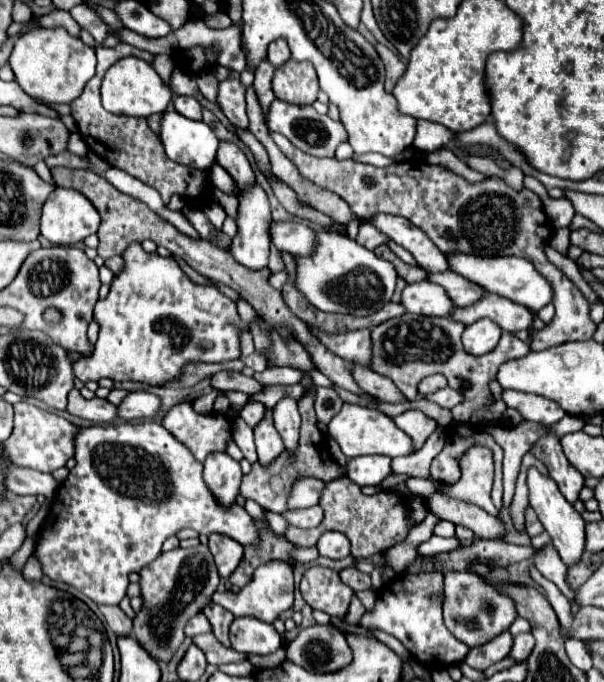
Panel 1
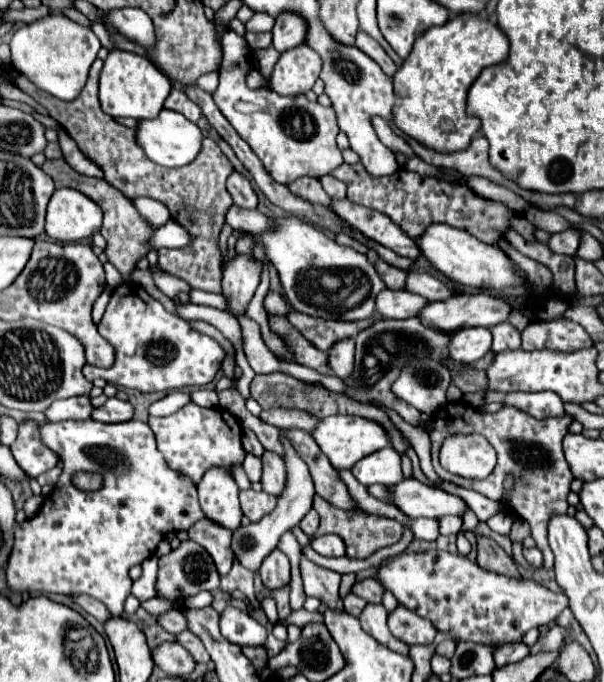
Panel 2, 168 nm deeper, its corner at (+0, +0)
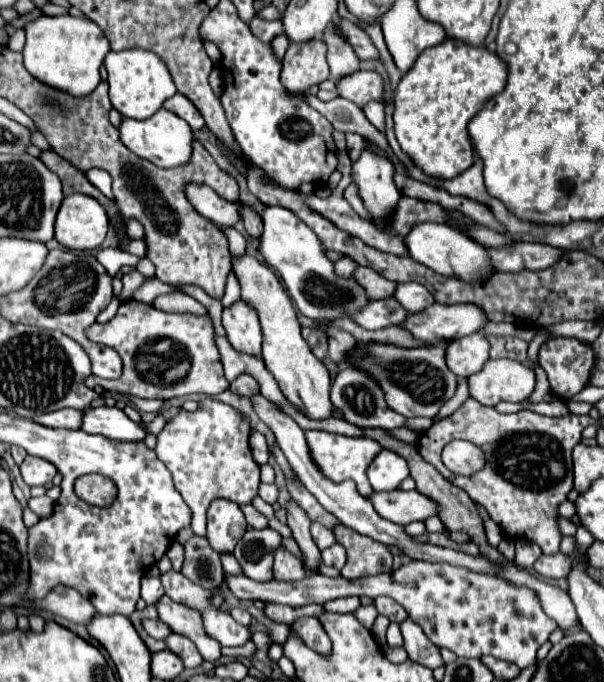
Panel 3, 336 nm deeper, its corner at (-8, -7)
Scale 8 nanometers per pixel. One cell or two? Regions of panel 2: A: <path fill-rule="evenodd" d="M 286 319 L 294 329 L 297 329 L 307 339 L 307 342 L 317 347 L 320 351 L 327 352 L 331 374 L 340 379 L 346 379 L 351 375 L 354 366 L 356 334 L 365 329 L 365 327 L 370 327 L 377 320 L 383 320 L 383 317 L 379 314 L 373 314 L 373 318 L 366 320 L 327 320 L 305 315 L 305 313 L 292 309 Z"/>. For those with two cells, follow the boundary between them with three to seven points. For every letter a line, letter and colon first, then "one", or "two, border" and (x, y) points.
A: two, border (354, 338), (344, 337), (338, 339), (328, 349), (328, 352)

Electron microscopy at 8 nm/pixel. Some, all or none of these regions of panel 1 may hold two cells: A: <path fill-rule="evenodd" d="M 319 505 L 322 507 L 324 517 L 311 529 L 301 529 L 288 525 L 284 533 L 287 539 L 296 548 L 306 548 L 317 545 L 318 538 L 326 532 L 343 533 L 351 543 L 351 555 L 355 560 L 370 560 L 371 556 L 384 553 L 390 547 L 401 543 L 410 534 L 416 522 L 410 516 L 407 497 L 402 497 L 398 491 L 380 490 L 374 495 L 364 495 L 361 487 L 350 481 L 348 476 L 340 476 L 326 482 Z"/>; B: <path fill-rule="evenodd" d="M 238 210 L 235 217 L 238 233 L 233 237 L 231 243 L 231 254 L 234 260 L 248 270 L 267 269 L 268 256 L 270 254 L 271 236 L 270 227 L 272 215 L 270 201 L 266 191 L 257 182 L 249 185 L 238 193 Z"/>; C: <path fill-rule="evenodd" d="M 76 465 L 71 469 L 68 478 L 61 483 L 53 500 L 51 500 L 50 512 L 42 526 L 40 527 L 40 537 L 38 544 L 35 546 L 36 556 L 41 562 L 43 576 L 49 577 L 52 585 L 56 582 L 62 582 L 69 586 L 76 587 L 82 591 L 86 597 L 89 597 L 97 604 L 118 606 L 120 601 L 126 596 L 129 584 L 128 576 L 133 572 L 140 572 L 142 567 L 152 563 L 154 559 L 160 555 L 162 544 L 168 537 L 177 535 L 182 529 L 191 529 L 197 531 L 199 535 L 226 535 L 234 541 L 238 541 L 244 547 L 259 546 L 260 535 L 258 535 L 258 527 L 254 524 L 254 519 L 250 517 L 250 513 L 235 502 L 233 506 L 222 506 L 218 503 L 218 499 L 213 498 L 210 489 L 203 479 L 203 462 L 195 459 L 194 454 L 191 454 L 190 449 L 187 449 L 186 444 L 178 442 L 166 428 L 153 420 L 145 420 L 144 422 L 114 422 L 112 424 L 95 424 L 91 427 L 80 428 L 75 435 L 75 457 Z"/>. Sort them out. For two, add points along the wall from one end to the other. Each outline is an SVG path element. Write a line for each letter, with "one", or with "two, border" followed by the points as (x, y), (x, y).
A: one
B: one
C: one

